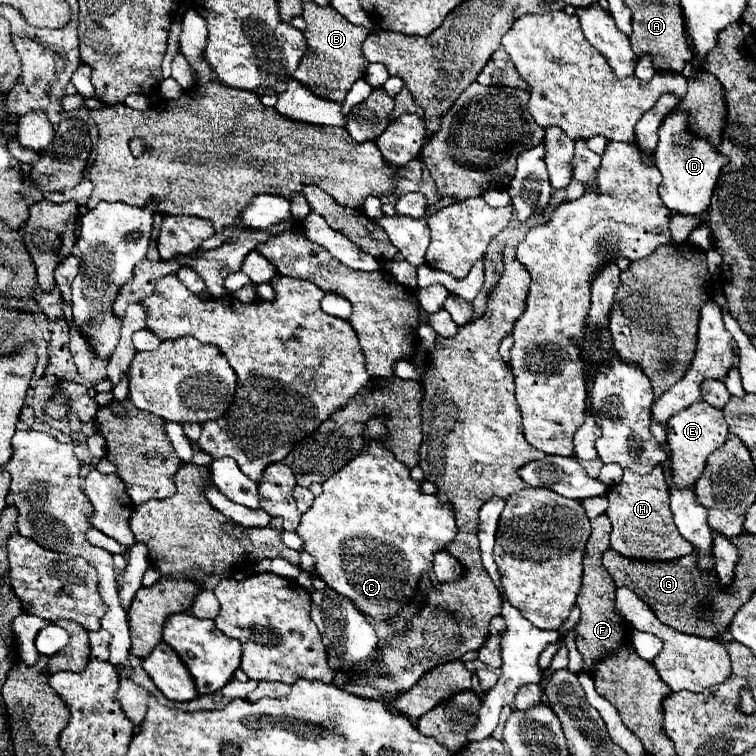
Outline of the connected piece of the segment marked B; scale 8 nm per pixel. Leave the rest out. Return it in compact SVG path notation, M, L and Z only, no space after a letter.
M304 3L304 21L308 29L304 31L308 49L302 57L298 69L292 73L296 81L300 81L304 87L308 87L314 95L322 99L330 99L336 103L342 103L346 93L350 91L352 83L360 77L364 77L368 63L362 57L362 41L366 39L368 31L364 27L352 25L348 19L344 19L336 9L320 7L316 3Z

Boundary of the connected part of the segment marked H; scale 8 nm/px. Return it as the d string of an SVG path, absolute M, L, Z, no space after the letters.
M656 465L646 475L638 475L626 469L624 479L618 485L614 485L606 497L610 503L606 515L612 523L610 547L622 557L640 561L672 561L694 551L692 543L686 541L674 525L674 517L670 513L668 503L668 485L660 465Z

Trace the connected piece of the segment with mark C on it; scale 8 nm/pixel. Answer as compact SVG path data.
M370 419L366 423L364 437L370 439L370 447L322 483L322 495L318 495L312 507L302 515L296 533L304 543L302 549L316 559L318 575L330 589L352 601L362 613L376 621L390 623L414 603L422 575L432 573L434 555L446 551L458 535L458 527L452 505L442 503L436 495L422 493L420 485L412 481L410 469L380 445L380 437L386 433L382 421L384 419Z

